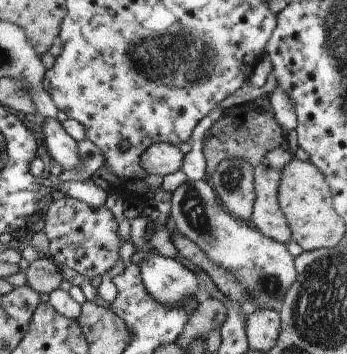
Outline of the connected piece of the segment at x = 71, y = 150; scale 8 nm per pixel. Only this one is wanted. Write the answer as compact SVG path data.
M46 118L42 126L49 154L63 168L63 171L78 168L81 158L77 142L65 132L62 123L53 118Z

